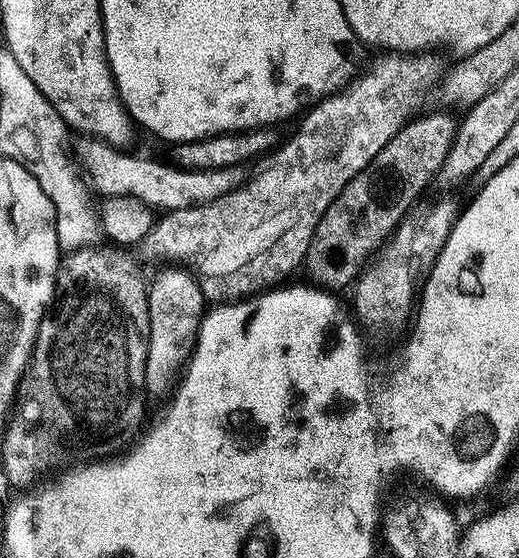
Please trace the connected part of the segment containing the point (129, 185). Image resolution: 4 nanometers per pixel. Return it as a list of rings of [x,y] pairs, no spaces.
[[[84,139],[80,145],[79,158],[86,166],[87,174],[95,188],[104,192],[105,198],[116,196],[138,197],[142,202],[162,211],[189,209],[195,205],[209,205],[214,199],[239,189],[246,180],[245,166],[231,165],[210,171],[190,171],[175,164],[163,165],[160,161],[151,161],[148,157],[135,157],[132,153],[124,153],[123,148],[108,145],[99,139]]]

